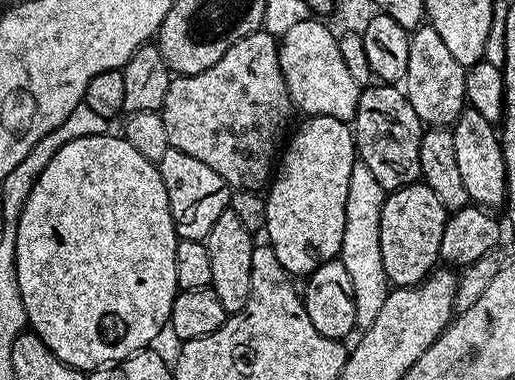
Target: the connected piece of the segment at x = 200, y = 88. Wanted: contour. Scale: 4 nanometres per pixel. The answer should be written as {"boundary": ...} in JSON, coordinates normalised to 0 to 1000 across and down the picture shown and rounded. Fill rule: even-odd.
{"boundary":[[[489,84],[480,100],[456,111],[417,174],[377,200],[346,197],[328,213],[328,245],[311,292],[317,332],[324,332],[328,384],[410,437],[410,447],[431,463],[452,500],[507,500],[524,482],[542,392],[557,358],[553,334],[561,326],[561,303],[573,295],[542,174],[540,124],[540,108],[522,84]]]}

